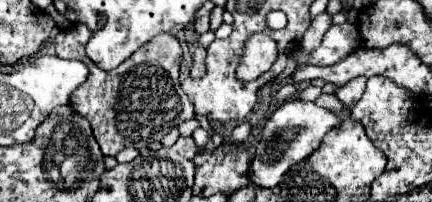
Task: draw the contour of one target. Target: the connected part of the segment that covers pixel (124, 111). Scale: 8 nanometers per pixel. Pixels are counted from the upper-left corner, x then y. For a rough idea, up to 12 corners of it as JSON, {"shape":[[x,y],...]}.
{"shape":[[161,34],[71,94],[105,156],[193,118]]}

